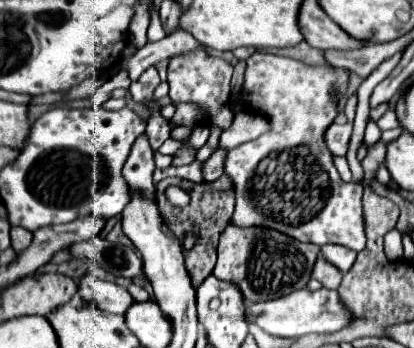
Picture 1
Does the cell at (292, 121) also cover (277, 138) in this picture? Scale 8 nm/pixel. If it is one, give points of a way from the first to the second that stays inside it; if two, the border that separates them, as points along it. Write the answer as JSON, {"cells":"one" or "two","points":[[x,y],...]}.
{"cells":"one","points":[[290,133]]}

